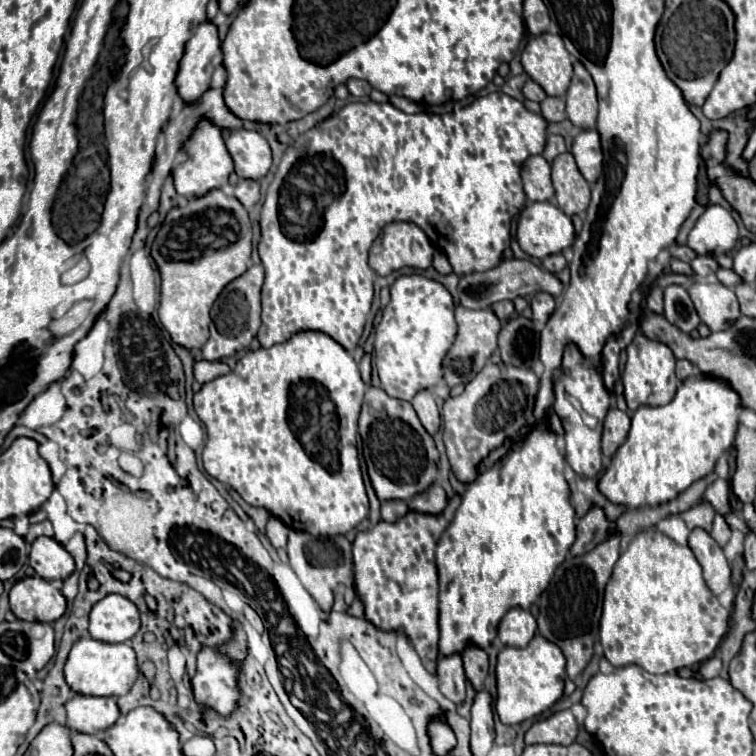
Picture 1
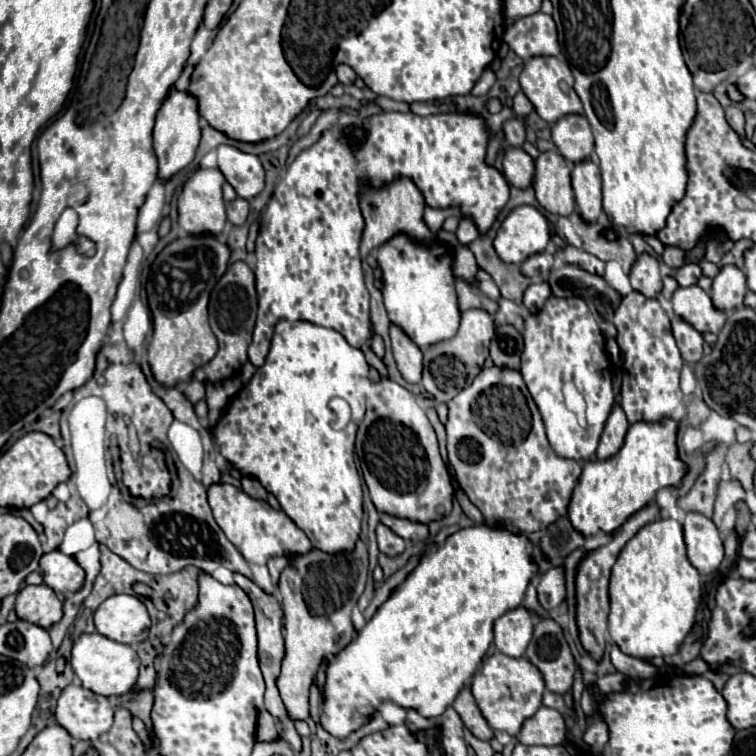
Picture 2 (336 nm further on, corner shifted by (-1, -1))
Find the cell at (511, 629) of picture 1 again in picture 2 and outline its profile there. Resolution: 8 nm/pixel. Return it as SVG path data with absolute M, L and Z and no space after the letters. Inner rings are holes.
M523 606L505 612L495 622L495 646L499 652L507 656L521 658L531 640L531 634L533 634L533 618Z

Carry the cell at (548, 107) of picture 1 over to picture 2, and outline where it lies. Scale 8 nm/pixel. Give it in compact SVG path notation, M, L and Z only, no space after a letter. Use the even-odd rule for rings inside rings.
M517 118L507 120L503 124L503 136L505 136L505 144L521 146L525 142L525 126L523 126L523 122L517 120Z

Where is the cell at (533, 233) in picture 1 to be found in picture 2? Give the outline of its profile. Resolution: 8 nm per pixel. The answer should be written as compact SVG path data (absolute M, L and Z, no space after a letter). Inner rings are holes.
M517 206L501 222L493 240L495 252L505 264L521 264L531 254L543 252L551 238L549 220L533 206Z

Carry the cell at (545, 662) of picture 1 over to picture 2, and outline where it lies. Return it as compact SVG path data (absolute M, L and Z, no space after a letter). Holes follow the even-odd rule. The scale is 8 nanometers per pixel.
M501 652L485 658L481 670L471 680L471 694L487 724L493 730L507 732L509 736L519 734L523 722L537 712L537 708L541 706L543 690L545 690L545 682L539 670L525 656L511 658Z

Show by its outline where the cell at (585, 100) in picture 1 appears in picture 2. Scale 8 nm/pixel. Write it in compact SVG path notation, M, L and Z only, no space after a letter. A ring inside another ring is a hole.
M565 116L551 126L551 140L567 162L581 162L593 154L593 132L585 116Z

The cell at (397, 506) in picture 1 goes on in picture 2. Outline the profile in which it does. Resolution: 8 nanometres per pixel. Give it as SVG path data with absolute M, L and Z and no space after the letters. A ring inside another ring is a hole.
M379 524L377 526L377 544L379 544L379 550L387 556L399 556L403 550L405 550L405 542L403 538L399 538L395 532L391 532L387 526Z

